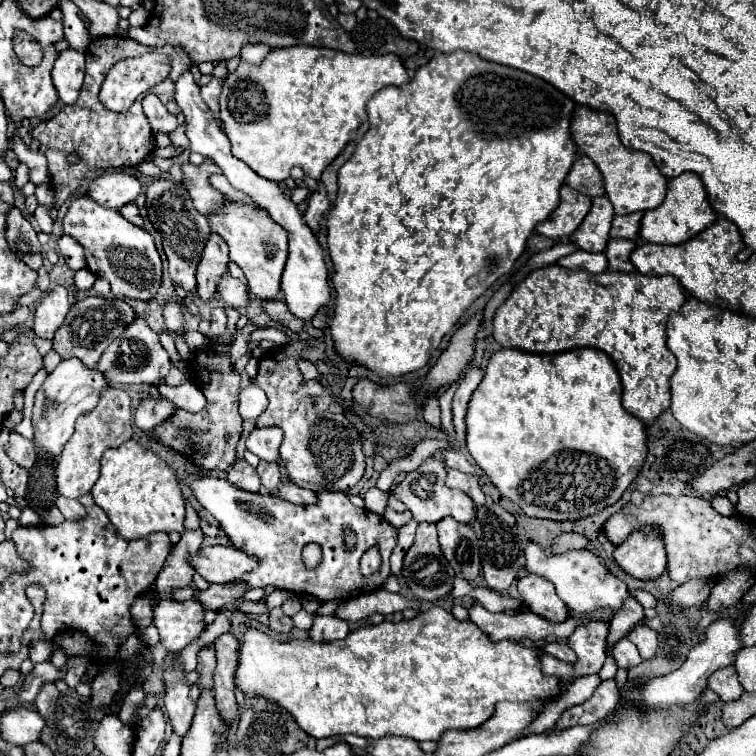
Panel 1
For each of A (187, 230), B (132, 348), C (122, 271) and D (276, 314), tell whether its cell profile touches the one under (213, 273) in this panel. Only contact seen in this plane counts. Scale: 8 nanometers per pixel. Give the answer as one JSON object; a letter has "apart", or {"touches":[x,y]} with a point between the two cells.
{"A":{"touches":[198,262]},"B":"apart","C":"apart","D":"apart"}

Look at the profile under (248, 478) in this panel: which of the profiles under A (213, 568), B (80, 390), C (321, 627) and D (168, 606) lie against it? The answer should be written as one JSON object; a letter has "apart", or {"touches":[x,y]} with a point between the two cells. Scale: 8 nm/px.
{"A":"apart","B":"apart","C":"apart","D":"apart"}

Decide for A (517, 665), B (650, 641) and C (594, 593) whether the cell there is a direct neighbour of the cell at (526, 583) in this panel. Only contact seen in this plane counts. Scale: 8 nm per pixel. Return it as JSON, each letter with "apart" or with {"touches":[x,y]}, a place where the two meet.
{"A":"apart","B":"apart","C":{"touches":[555,590]}}

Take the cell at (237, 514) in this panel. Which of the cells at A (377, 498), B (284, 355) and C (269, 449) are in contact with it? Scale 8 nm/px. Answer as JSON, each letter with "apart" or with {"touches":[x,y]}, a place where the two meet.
{"A":{"touches":[374,511]},"B":{"touches":[333,490]},"C":"apart"}

